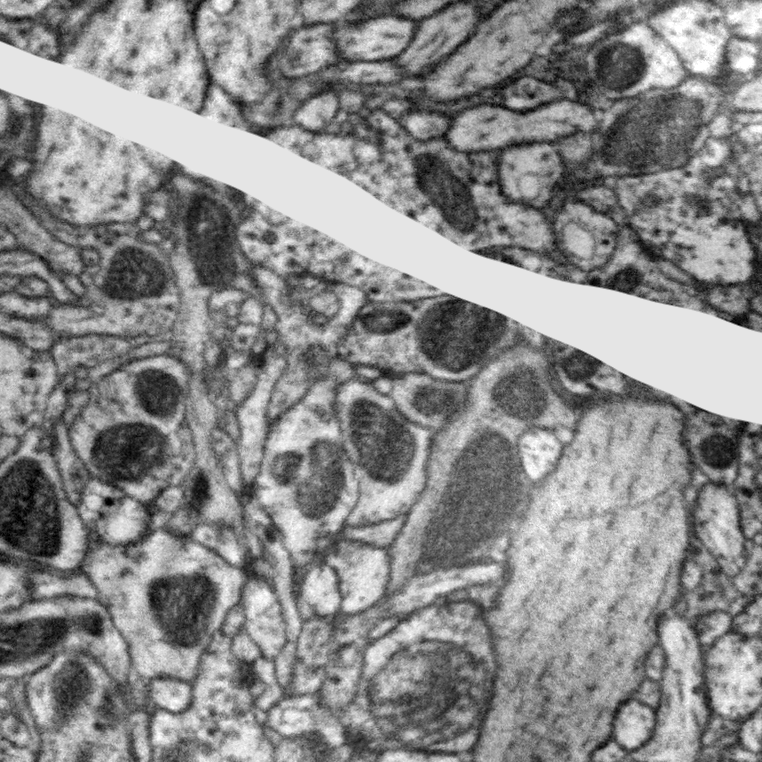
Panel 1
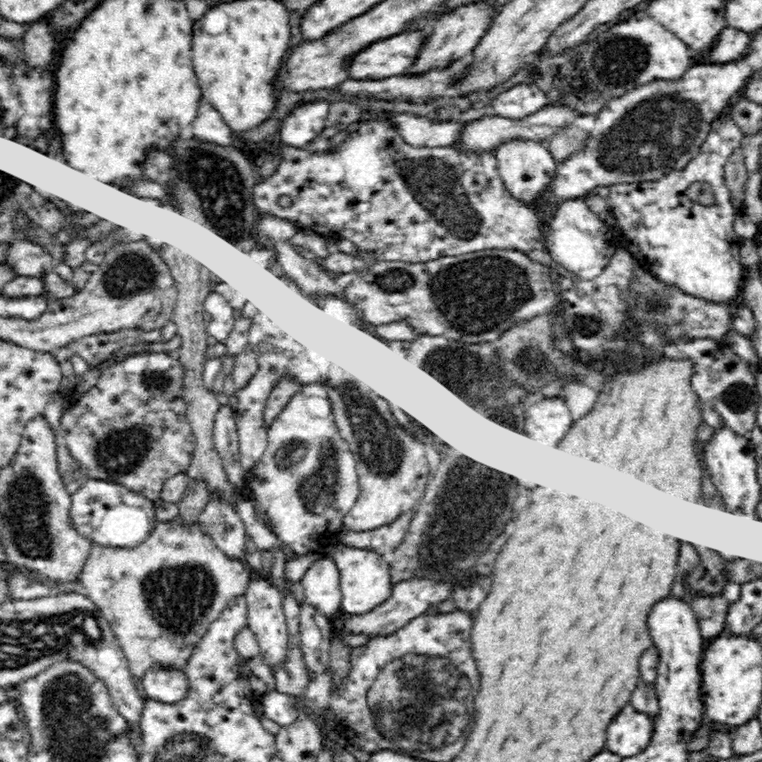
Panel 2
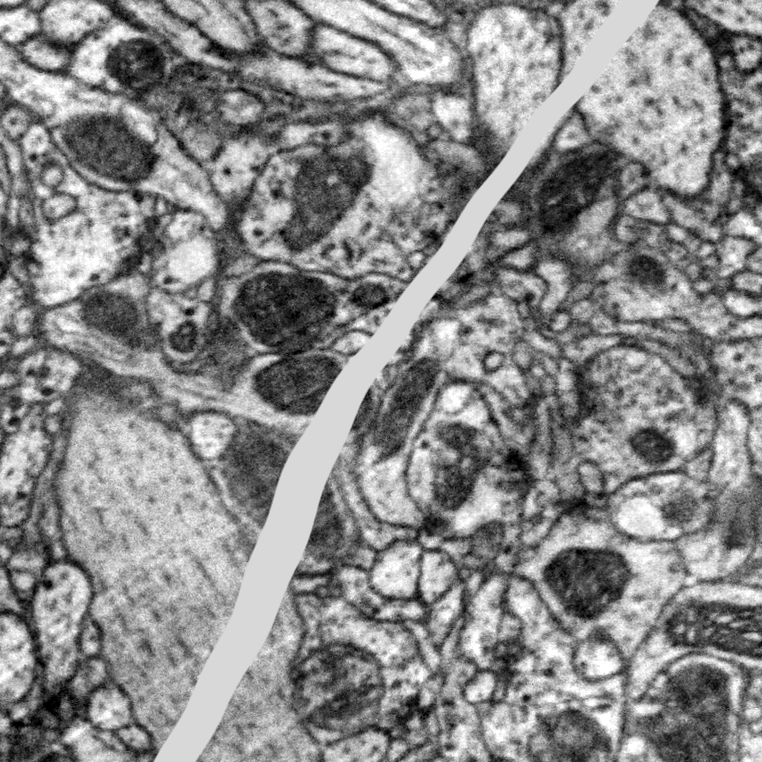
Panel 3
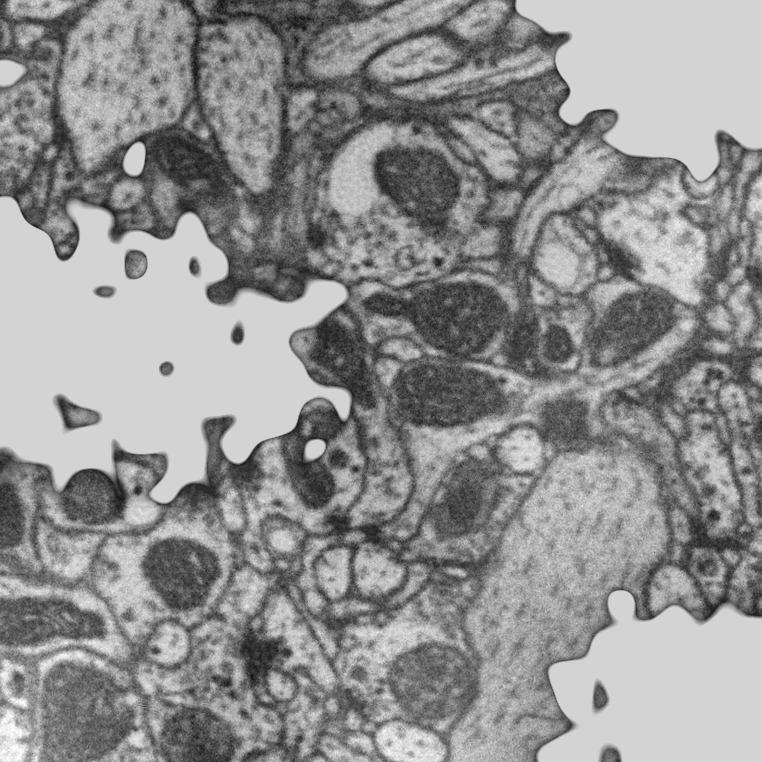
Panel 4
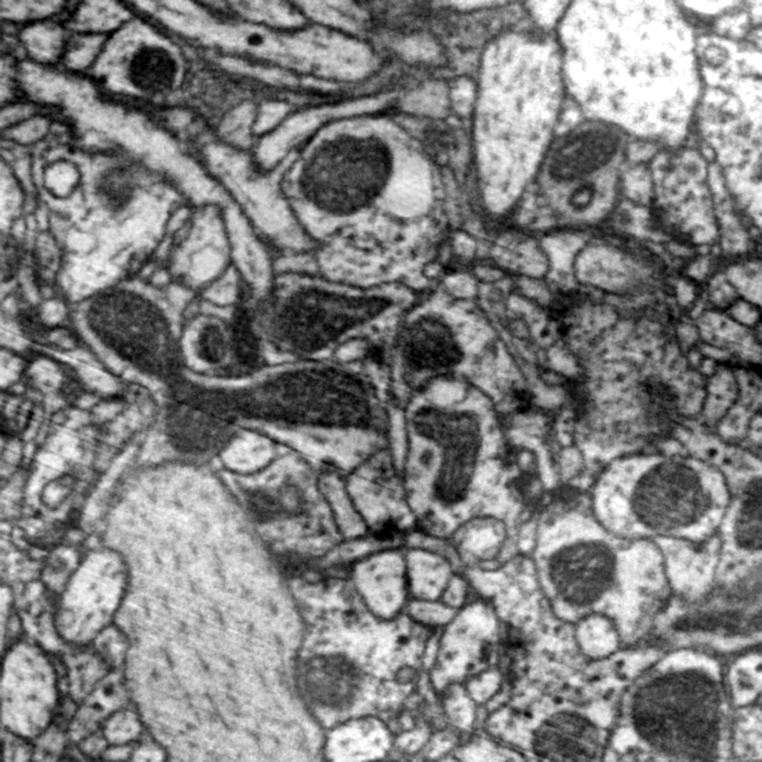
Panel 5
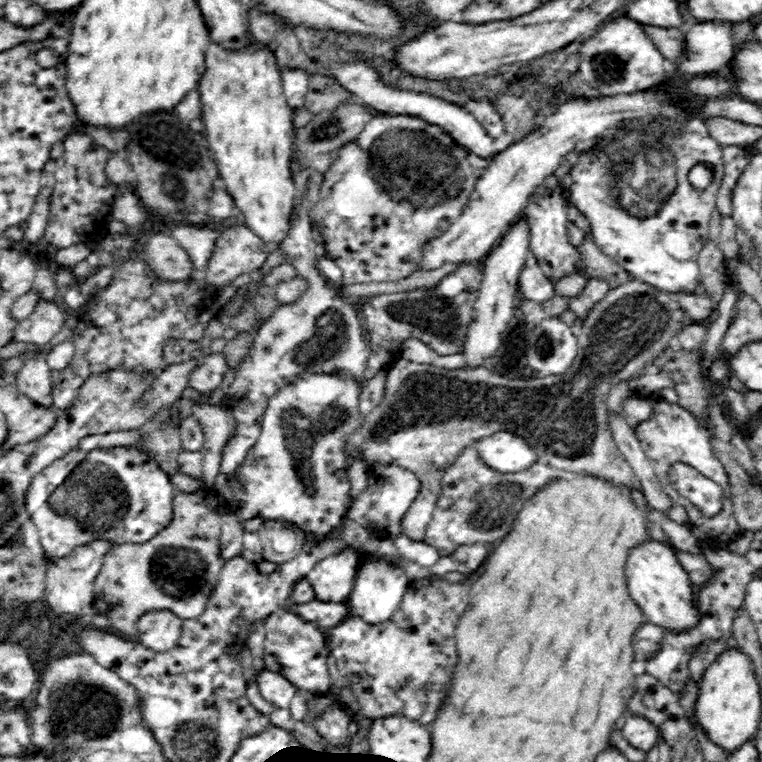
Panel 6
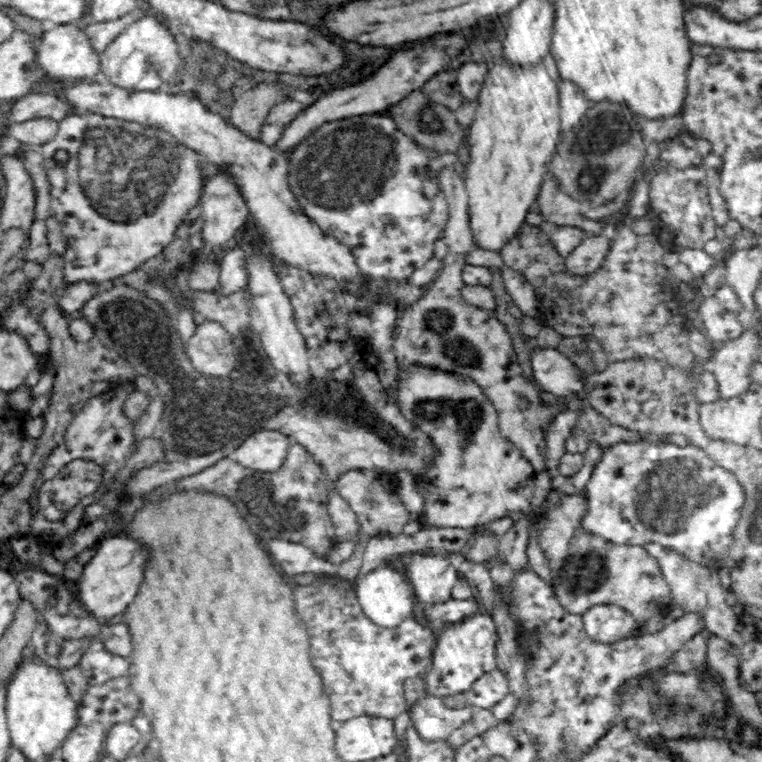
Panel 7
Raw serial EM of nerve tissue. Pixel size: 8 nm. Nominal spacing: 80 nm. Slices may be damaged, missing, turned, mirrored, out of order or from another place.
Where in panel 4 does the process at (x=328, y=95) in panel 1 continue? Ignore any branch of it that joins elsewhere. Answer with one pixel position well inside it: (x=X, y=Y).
(x=301, y=107)

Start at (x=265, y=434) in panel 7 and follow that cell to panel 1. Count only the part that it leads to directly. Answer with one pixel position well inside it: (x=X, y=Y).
(x=539, y=449)

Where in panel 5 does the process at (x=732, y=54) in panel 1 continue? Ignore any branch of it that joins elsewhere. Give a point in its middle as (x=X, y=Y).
(x=80, y=49)

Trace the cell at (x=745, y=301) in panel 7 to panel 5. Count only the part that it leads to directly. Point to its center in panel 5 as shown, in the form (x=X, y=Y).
(x=751, y=277)

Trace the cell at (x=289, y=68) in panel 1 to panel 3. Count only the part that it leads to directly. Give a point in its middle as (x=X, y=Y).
(x=426, y=57)

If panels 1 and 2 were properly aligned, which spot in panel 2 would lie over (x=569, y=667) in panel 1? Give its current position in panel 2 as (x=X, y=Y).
(x=564, y=675)

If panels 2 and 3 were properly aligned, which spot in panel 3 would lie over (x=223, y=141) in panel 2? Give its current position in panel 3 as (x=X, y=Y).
(x=553, y=156)

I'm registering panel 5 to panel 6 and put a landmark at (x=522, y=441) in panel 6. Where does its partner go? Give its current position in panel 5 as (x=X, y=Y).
(x=239, y=441)

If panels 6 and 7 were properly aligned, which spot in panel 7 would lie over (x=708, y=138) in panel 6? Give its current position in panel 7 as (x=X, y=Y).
(x=53, y=138)

